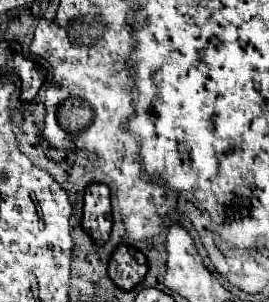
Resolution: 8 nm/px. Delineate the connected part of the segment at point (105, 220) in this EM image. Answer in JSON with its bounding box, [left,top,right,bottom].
[83,182,111,244]

